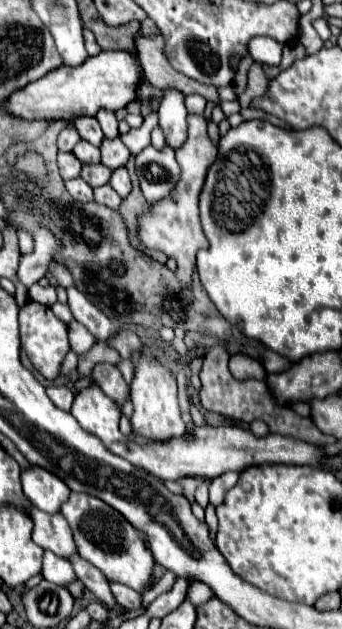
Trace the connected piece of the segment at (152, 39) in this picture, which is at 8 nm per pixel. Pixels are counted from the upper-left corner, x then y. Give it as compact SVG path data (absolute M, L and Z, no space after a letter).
M136 35L134 37L134 47L140 59L140 65L144 69L144 77L148 77L148 81L158 87L158 89L166 89L166 87L176 87L178 91L182 91L184 95L190 93L198 93L202 95L206 101L216 101L218 103L218 93L212 85L202 85L182 73L178 73L176 69L172 69L172 65L166 61L162 49L164 49L164 41L160 35Z

